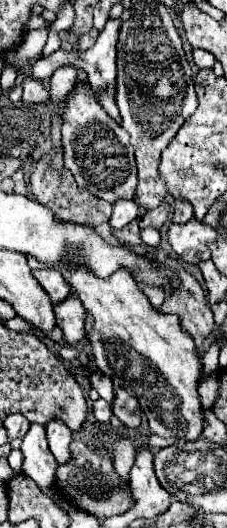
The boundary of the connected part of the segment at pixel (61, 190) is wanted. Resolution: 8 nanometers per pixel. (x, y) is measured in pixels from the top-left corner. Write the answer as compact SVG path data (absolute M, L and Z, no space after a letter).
M52 149L48 155L44 155L36 163L36 169L34 169L30 181L32 181L34 197L42 205L50 207L56 213L58 219L70 219L70 221L76 221L76 223L82 223L82 225L92 225L92 227L98 227L98 225L110 221L112 203L108 203L104 199L98 199L98 197L90 195L86 189L78 187L78 183L74 181L74 175L64 167L60 151Z

